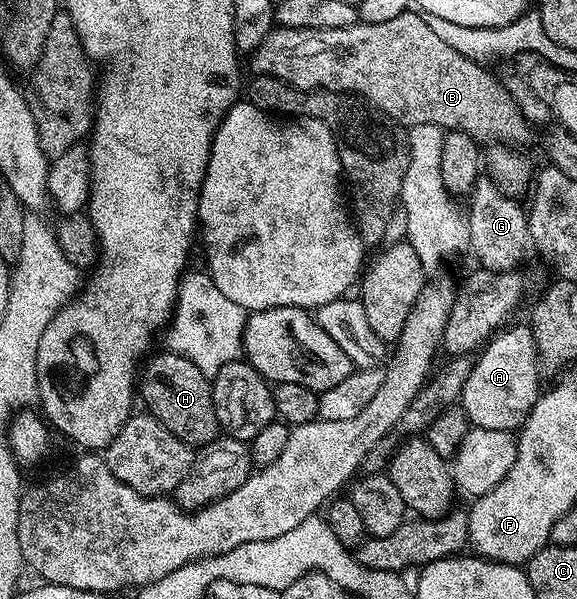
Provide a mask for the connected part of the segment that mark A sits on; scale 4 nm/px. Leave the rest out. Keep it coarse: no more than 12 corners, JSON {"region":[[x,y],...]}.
{"region":[[530,324],[474,358],[461,408],[474,428],[518,430],[539,402]]}

